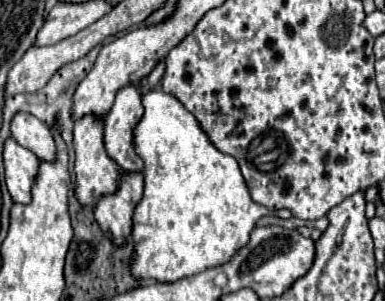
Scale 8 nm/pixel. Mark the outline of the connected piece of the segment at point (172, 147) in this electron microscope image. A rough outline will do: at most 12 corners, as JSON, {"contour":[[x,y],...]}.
{"contour":[[161,89],[133,135],[145,193],[129,271],[229,259],[269,211]]}

